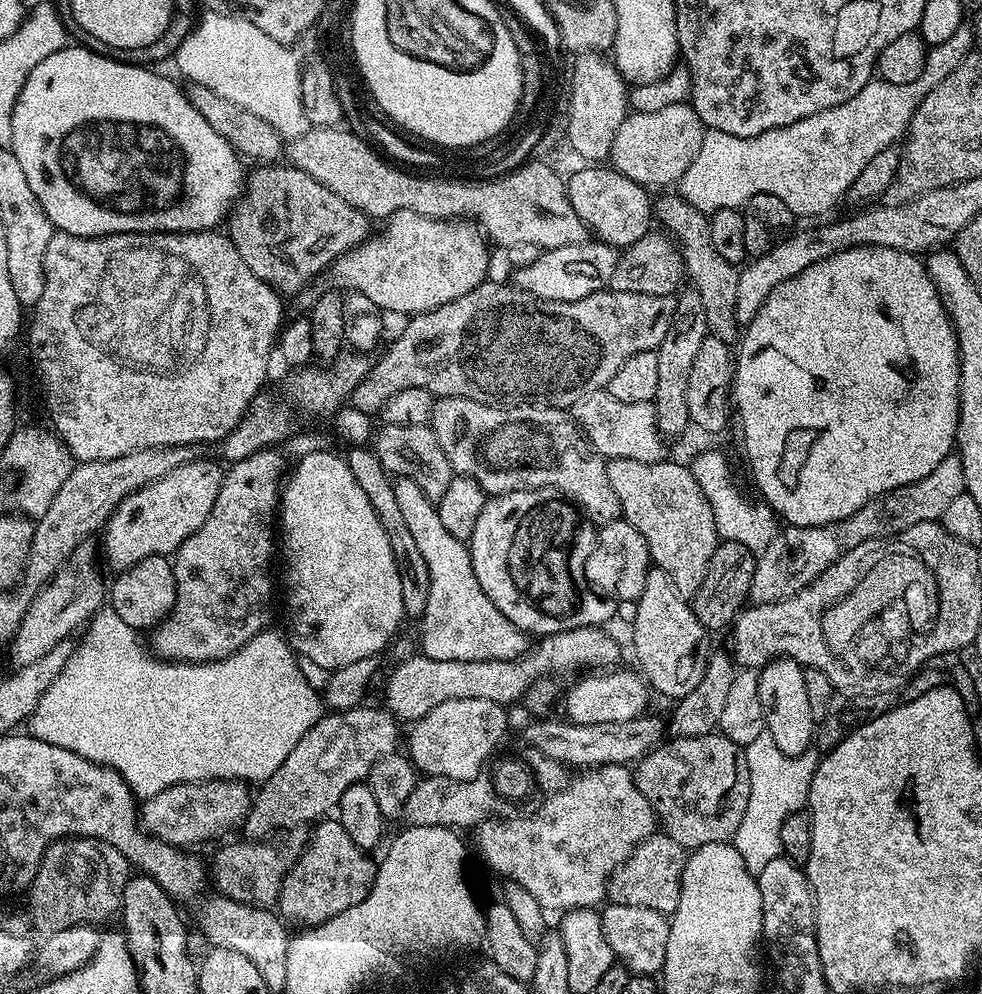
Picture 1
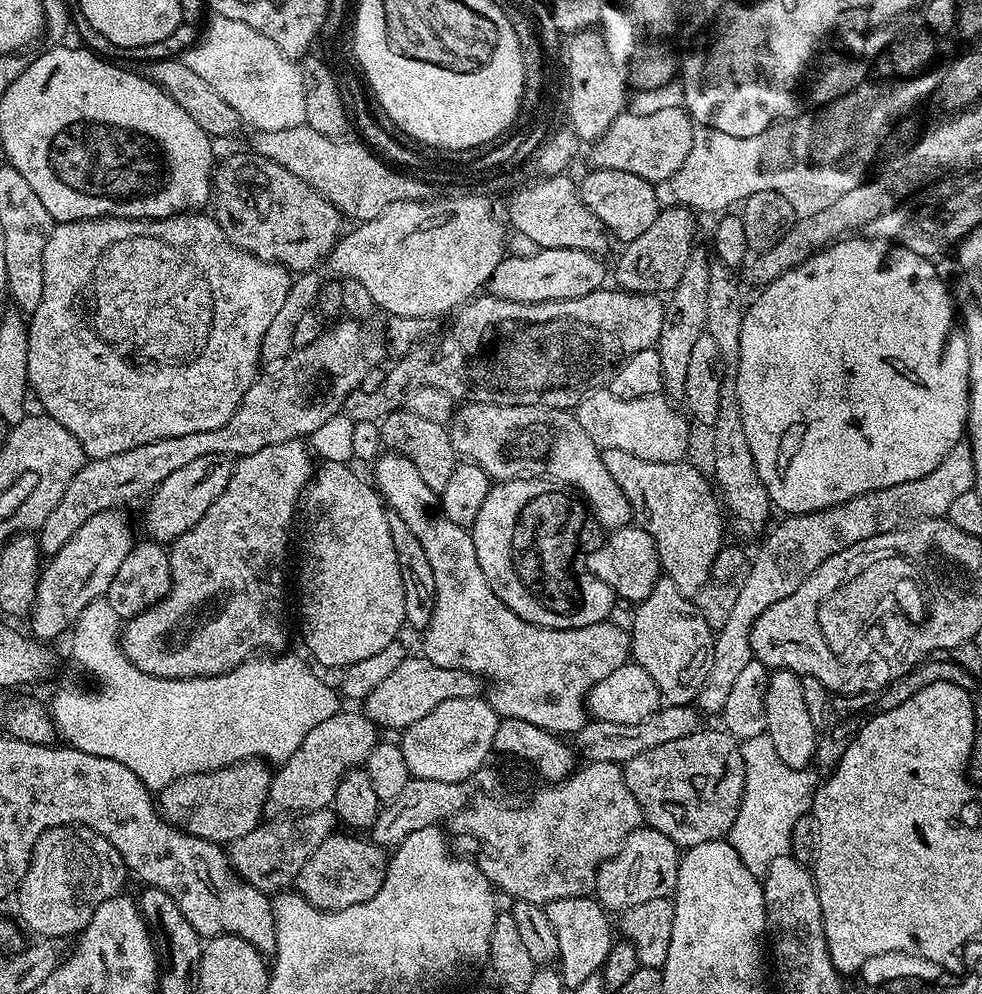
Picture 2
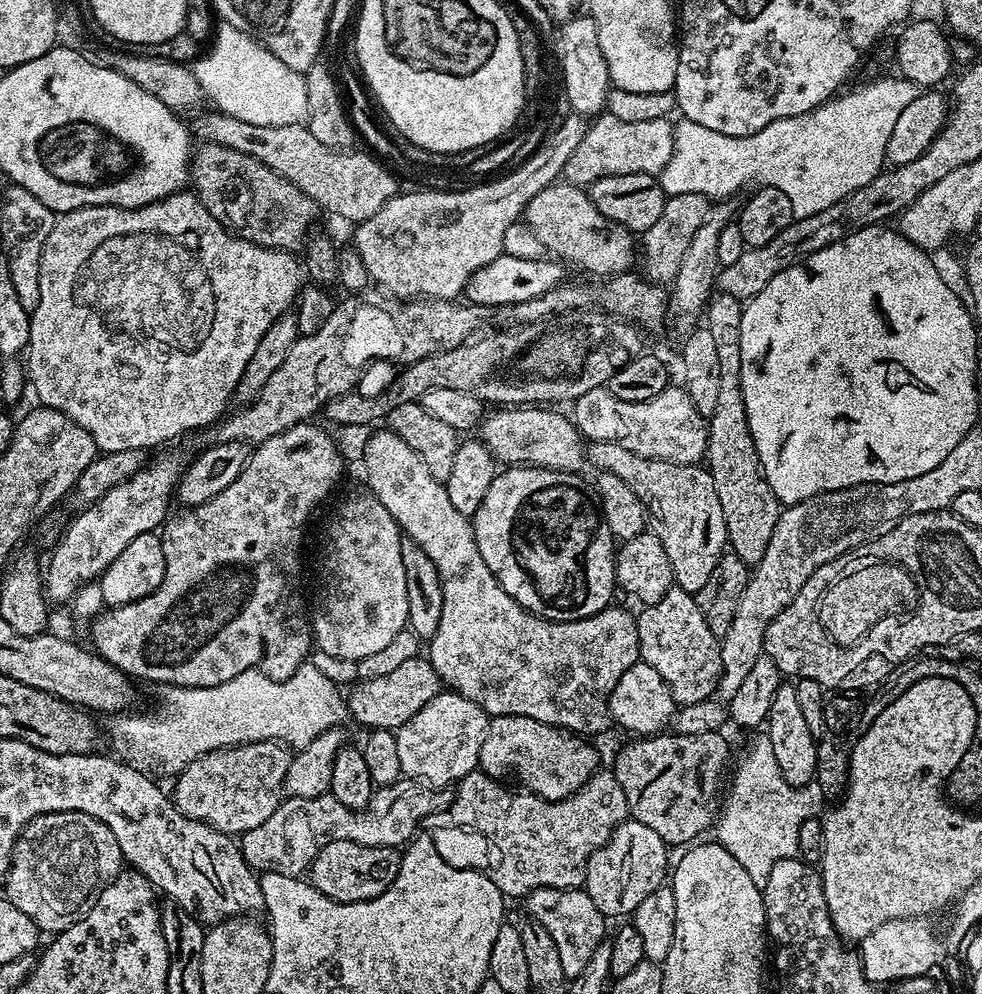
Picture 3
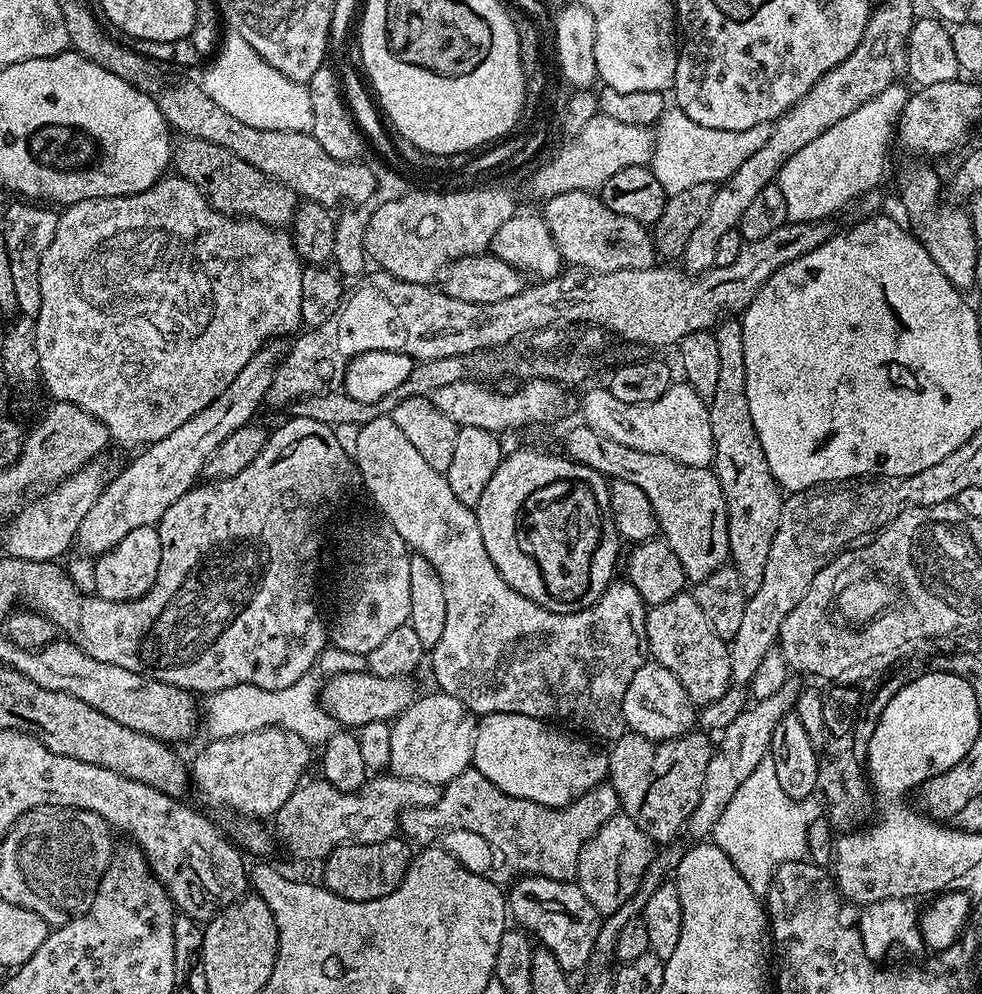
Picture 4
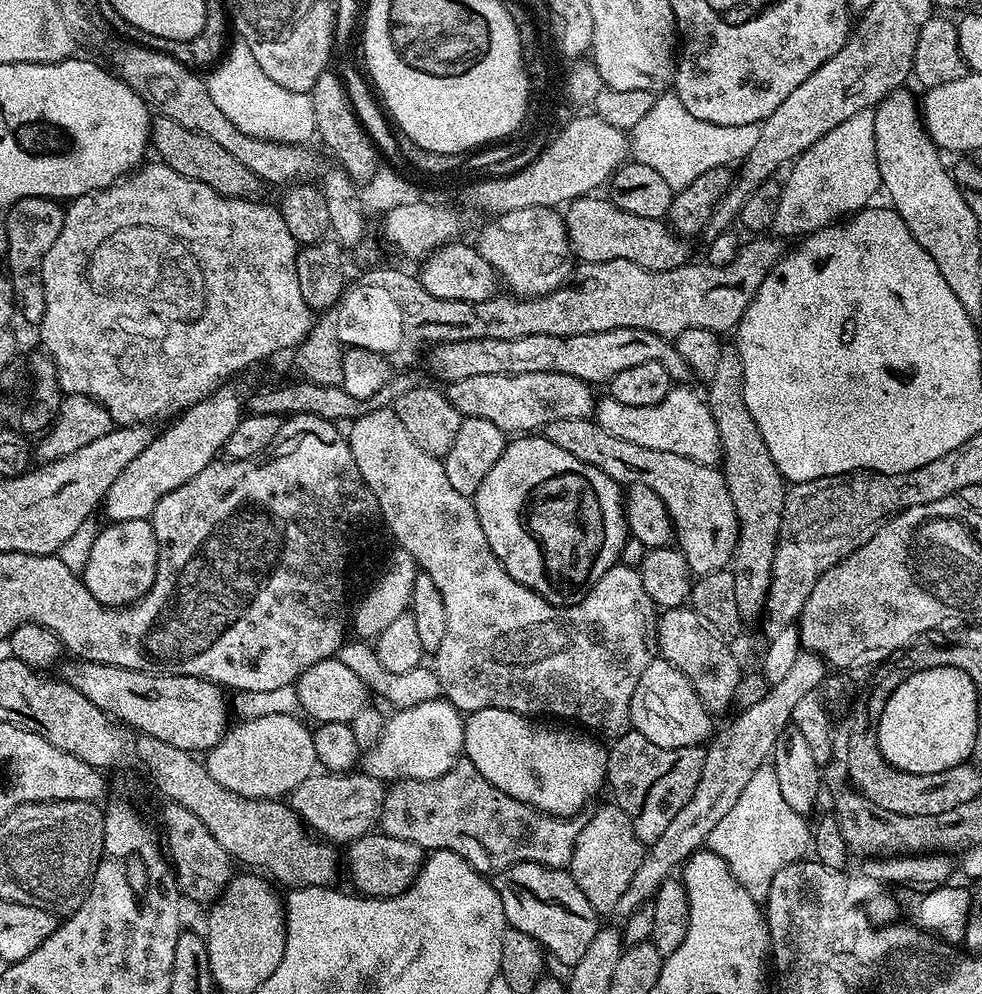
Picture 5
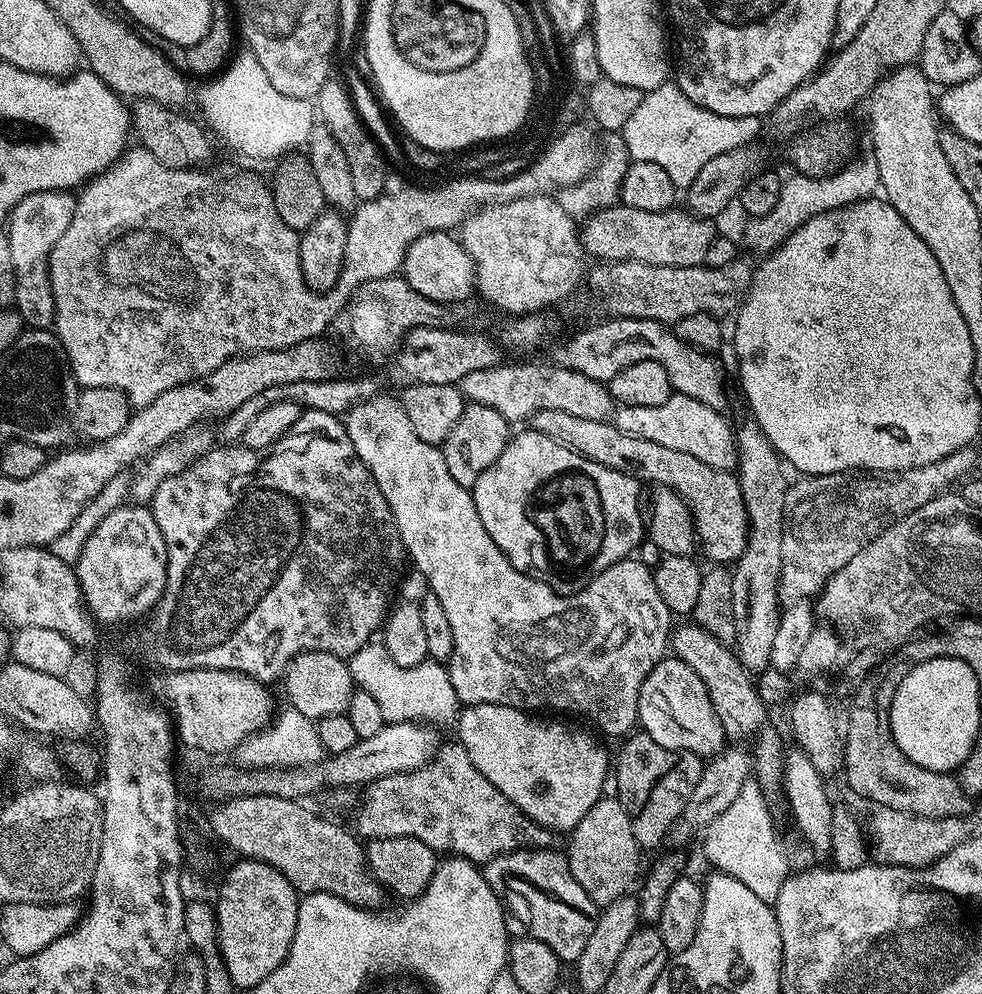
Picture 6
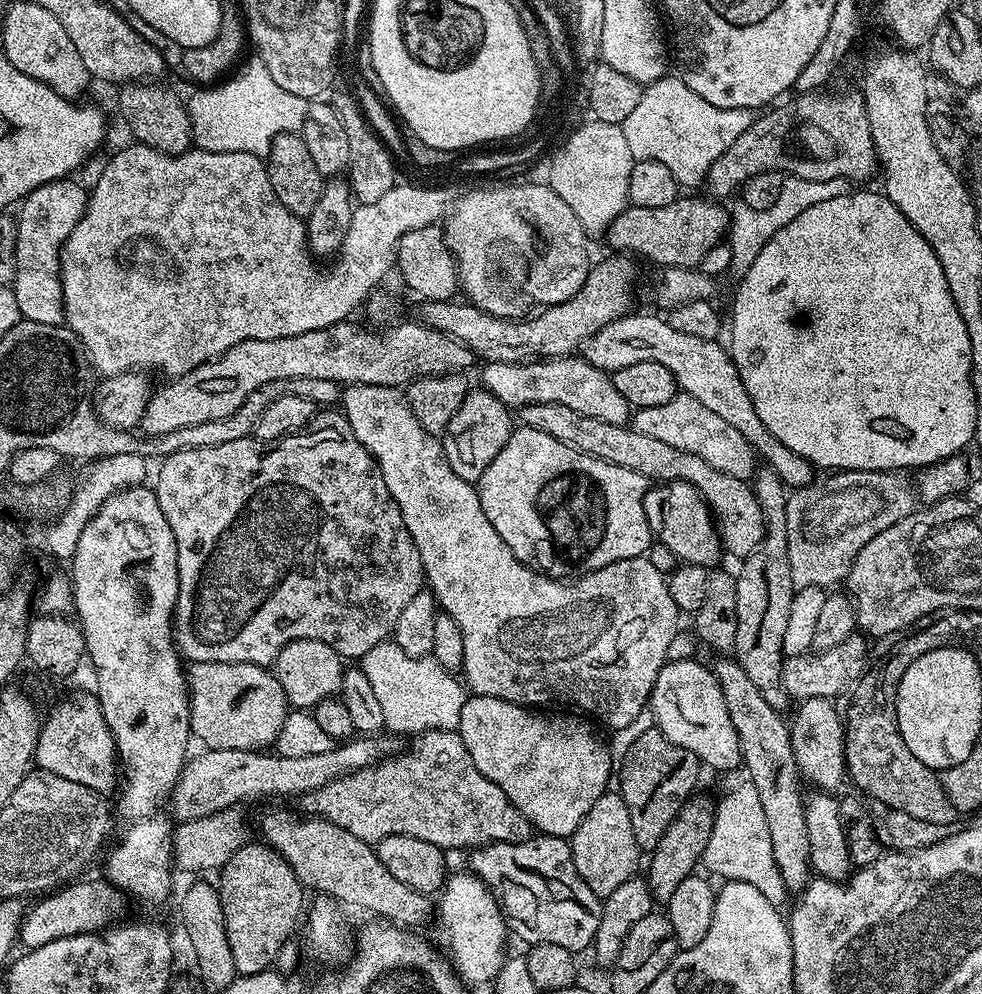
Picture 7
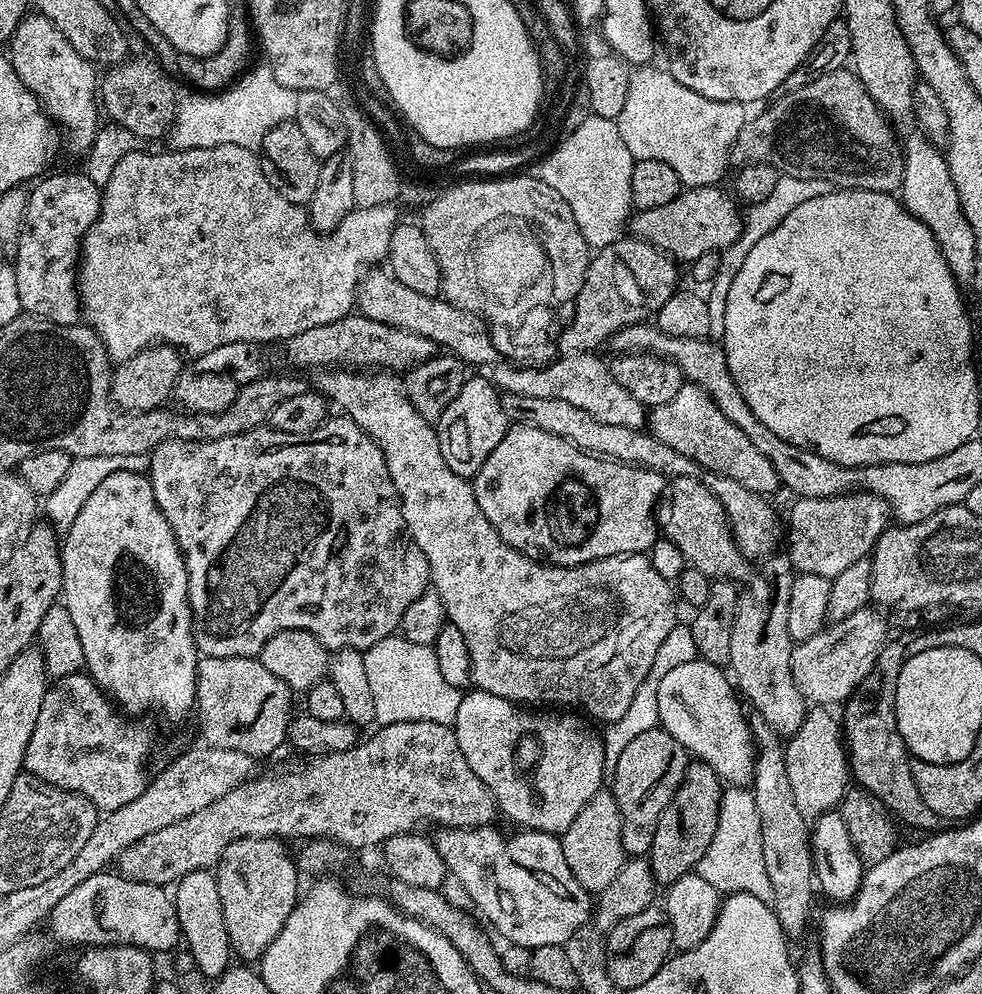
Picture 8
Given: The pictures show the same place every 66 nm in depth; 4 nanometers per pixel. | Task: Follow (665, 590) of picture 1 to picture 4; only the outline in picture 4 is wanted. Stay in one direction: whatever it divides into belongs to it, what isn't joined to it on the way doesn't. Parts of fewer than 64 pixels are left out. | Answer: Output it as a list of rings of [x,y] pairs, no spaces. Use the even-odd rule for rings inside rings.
[[[681,594],[670,598],[670,602],[651,605],[646,618],[646,638],[648,639],[647,655],[655,663],[666,666],[666,670],[670,670],[670,674],[674,674],[674,678],[678,678],[678,682],[682,682],[682,686],[693,704],[708,705],[721,698],[733,685],[730,654],[728,653],[729,645],[714,630],[714,626],[710,626],[710,618],[706,618],[706,614],[702,614],[702,606],[698,606],[695,595]]]

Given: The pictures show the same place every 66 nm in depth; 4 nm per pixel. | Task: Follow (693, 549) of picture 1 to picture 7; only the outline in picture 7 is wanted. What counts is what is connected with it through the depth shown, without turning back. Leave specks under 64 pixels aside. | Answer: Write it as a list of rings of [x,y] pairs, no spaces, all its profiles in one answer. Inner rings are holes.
[[[534,402],[522,406],[515,409],[514,420],[521,428],[542,430],[542,434],[550,434],[550,438],[558,438],[558,442],[570,448],[577,448],[579,452],[585,452],[619,468],[634,470],[647,476],[649,481],[681,480],[696,488],[713,514],[720,543],[727,555],[729,552],[737,558],[746,557],[762,542],[764,519],[756,502],[756,495],[752,493],[751,483],[730,478],[730,474],[722,474],[722,470],[714,470],[714,466],[710,466],[710,462],[702,462],[698,454],[678,450],[678,446],[669,446],[659,438],[650,438],[650,434],[638,434],[638,430],[631,426],[586,418],[586,414],[578,414],[578,410],[570,410],[570,406],[562,406],[558,402]]]

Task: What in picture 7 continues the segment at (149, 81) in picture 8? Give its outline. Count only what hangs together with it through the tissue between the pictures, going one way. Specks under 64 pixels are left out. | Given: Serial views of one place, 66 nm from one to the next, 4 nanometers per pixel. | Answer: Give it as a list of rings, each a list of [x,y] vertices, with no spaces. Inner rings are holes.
[[[133,82],[125,84],[120,92],[120,116],[132,131],[133,141],[150,146],[167,156],[177,156],[189,151],[192,143],[192,123],[183,99],[179,100],[160,82]]]

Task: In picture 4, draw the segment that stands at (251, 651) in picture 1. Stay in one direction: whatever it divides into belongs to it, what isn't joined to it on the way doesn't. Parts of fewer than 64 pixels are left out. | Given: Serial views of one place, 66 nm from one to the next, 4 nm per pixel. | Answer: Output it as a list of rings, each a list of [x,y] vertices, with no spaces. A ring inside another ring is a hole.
[[[309,674],[298,678],[294,686],[286,686],[286,690],[262,690],[253,684],[230,686],[221,692],[213,692],[207,697],[208,705],[203,705],[202,716],[208,720],[208,736],[214,740],[230,738],[238,734],[248,734],[263,728],[285,728],[298,738],[302,738],[310,746],[322,746],[330,734],[337,731],[338,725],[331,714],[320,702],[319,691],[321,681]]]

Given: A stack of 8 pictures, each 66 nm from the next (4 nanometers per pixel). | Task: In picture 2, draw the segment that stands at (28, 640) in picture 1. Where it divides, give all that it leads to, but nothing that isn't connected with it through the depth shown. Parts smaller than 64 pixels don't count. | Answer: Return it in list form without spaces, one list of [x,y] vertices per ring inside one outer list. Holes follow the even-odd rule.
[[[108,508],[105,512],[94,514],[94,518],[86,518],[78,530],[74,530],[74,538],[58,550],[40,569],[40,580],[36,583],[36,601],[30,613],[32,620],[31,635],[41,642],[52,642],[55,636],[60,636],[75,625],[77,618],[90,606],[90,602],[101,599],[107,593],[110,582],[114,582],[114,574],[118,574],[118,566],[126,562],[126,554],[130,554],[134,537],[128,520],[123,516],[123,511]]]

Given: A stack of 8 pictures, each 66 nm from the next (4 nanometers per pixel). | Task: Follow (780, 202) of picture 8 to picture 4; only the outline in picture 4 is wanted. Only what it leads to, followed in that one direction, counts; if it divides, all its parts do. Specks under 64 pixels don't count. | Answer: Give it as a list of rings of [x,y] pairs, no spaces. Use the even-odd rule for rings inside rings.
[[[897,82],[886,86],[882,94],[862,102],[858,110],[846,114],[830,130],[818,134],[814,142],[806,142],[780,167],[778,183],[786,197],[786,214],[791,223],[816,223],[828,220],[851,200],[859,201],[866,193],[879,189],[884,176],[883,164],[888,160],[888,138],[893,137],[900,111],[906,106],[909,89]]]

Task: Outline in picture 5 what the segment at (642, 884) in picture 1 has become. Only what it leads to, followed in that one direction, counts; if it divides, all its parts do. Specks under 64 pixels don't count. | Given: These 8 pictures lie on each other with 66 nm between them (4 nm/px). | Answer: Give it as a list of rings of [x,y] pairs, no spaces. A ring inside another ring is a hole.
[[[608,802],[605,808],[585,819],[582,834],[578,834],[578,842],[574,842],[574,854],[567,871],[571,872],[574,882],[578,882],[578,890],[586,894],[586,902],[594,906],[597,914],[611,914],[634,874],[638,874],[645,851],[645,845],[634,834],[634,826],[630,826],[630,818],[626,818],[624,811],[615,803]]]

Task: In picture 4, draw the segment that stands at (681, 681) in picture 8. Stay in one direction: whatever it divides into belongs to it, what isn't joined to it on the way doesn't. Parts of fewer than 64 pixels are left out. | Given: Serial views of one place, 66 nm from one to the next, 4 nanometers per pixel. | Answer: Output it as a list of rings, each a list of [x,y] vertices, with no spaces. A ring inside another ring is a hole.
[[[645,662],[630,678],[630,686],[626,686],[626,698],[622,698],[622,714],[624,723],[639,736],[651,740],[673,740],[693,731],[698,724],[698,708],[686,694],[682,682],[666,670],[666,666],[655,662]]]

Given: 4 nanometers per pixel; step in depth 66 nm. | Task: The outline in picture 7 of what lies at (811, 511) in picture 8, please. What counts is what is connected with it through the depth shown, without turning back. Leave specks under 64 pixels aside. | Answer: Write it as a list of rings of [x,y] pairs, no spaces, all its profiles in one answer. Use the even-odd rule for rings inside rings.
[[[833,471],[825,480],[813,479],[805,488],[797,488],[788,492],[786,502],[786,550],[790,562],[790,578],[796,588],[814,586],[815,588],[831,589],[847,577],[857,554],[882,530],[894,526],[902,518],[914,511],[914,496],[904,485],[903,475],[890,472],[845,472]]]

